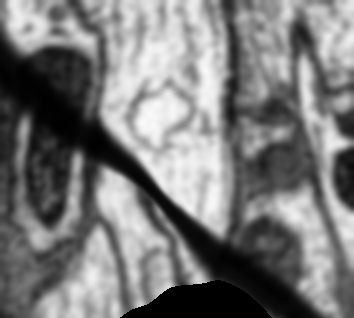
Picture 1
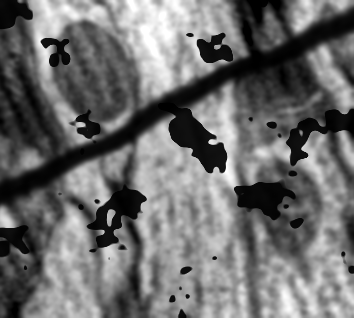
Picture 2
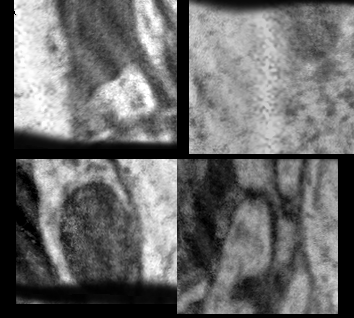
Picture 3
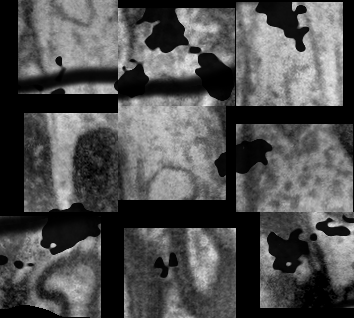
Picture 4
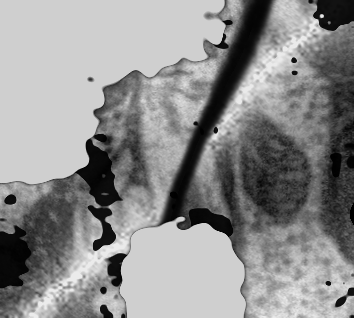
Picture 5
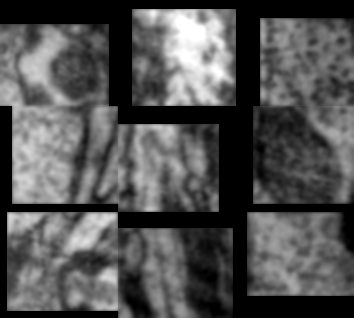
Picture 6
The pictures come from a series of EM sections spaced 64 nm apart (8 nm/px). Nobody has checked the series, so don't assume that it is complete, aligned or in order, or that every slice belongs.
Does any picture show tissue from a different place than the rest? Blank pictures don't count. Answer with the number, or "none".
none

